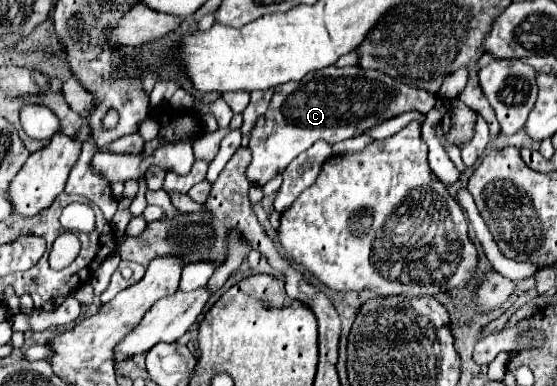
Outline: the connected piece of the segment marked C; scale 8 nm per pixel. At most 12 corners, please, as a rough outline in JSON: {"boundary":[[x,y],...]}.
{"boundary":[[326,67],[276,87],[250,137],[264,185],[318,139],[334,145],[438,97]]}

